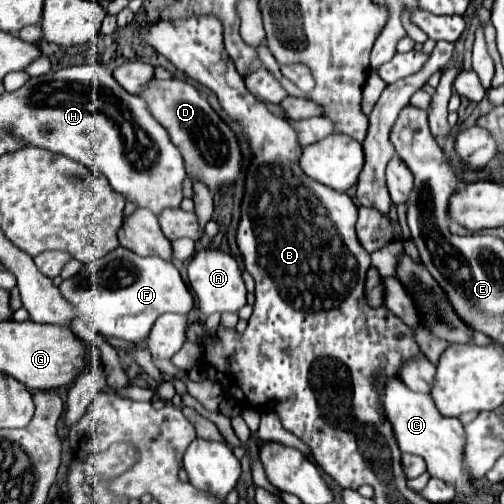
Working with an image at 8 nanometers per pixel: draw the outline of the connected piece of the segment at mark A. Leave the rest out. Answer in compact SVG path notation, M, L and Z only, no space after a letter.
M199 250L193 260L189 262L189 284L193 284L193 292L197 296L199 302L199 310L203 316L211 316L215 312L225 314L225 312L233 312L237 314L245 304L245 282L241 278L241 270L239 264L235 262L233 256L221 252L221 250Z

